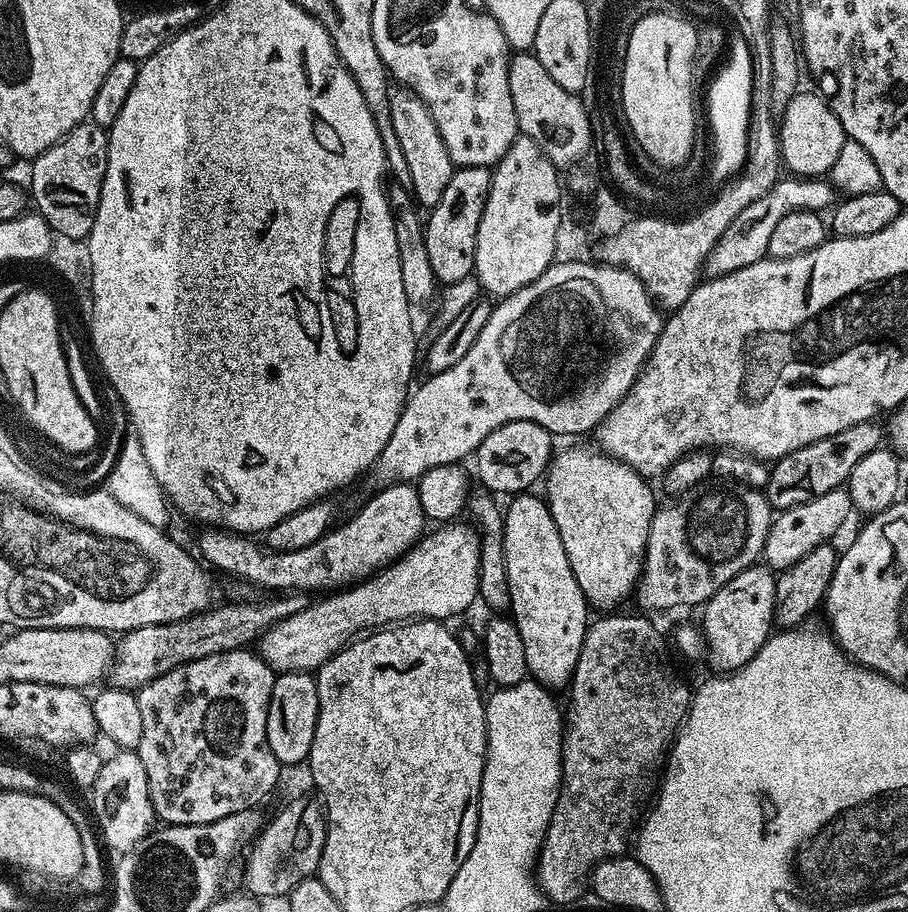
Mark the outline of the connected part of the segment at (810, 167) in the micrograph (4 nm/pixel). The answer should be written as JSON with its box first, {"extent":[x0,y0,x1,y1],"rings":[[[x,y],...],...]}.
{"extent":[779,90,845,178],"rings":[[[800,90],[786,106],[784,115],[779,117],[780,158],[785,169],[788,168],[796,178],[824,178],[838,158],[845,142],[844,127],[838,122],[835,107],[812,92]]]}

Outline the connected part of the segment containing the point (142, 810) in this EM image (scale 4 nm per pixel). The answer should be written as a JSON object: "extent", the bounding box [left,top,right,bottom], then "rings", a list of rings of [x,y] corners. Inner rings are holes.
{"extent":[90,750,154,854],"rings":[[[120,750],[115,754],[117,756],[110,758],[108,756],[103,761],[98,778],[91,786],[90,812],[103,843],[107,847],[109,844],[110,847],[117,848],[117,853],[123,854],[131,853],[136,848],[135,844],[151,830],[154,813],[146,778],[146,766],[142,766],[139,751]]]}

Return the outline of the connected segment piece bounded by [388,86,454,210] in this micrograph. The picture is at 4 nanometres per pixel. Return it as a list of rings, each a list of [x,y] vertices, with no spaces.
[[[403,86],[389,87],[388,110],[390,126],[398,138],[398,146],[402,148],[402,158],[406,160],[406,170],[410,170],[408,184],[411,195],[417,205],[425,204],[425,209],[431,210],[440,201],[442,190],[448,185],[454,171],[450,154],[442,142],[442,134],[438,134],[438,126],[428,107]]]

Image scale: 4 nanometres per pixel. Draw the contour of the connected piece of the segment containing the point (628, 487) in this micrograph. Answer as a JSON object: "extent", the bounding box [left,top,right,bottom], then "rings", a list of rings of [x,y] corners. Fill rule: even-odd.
{"extent":[546,448,658,610],"rings":[[[568,448],[565,452],[557,451],[552,456],[546,469],[546,481],[548,480],[548,496],[546,495],[547,510],[554,518],[554,526],[558,526],[558,534],[562,538],[562,546],[566,546],[566,558],[570,558],[570,570],[574,570],[574,578],[578,578],[578,586],[582,594],[587,598],[589,605],[593,609],[604,608],[600,610],[612,610],[615,604],[620,603],[628,594],[633,593],[637,580],[640,577],[644,566],[644,554],[647,548],[648,534],[651,530],[652,516],[658,511],[656,500],[652,497],[652,488],[647,479],[640,473],[634,471],[628,464],[620,460],[613,460],[611,456],[600,450],[587,452],[584,448]]]}

